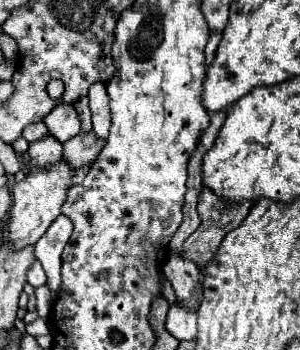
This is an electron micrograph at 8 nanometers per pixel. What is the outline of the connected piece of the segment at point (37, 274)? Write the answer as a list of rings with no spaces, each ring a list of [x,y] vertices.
[[[38,261],[32,263],[32,267],[26,273],[26,279],[28,279],[28,283],[32,287],[40,287],[40,285],[46,283],[46,273],[44,273],[44,269],[42,269],[42,265]]]

